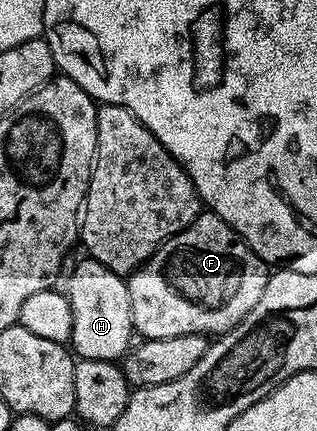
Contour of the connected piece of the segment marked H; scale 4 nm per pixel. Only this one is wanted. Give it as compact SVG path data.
M85 256L83 260L68 273L66 296L74 315L71 352L80 359L119 362L134 338L127 280L92 257Z

